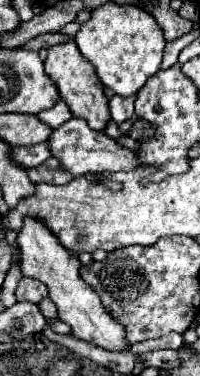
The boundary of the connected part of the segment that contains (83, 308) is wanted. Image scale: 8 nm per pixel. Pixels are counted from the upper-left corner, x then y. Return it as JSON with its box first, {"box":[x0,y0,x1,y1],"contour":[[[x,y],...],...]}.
{"box":[18,221,130,353],"contour":[[[26,221],[22,233],[18,233],[18,247],[22,257],[20,261],[22,275],[38,279],[48,287],[48,295],[58,307],[58,319],[72,327],[74,337],[104,347],[108,351],[118,351],[118,353],[130,351],[130,341],[126,339],[124,325],[114,321],[114,317],[102,307],[102,301],[96,295],[96,291],[82,281],[80,277],[82,263],[78,261],[78,257],[66,253],[60,241],[40,221]]]}

